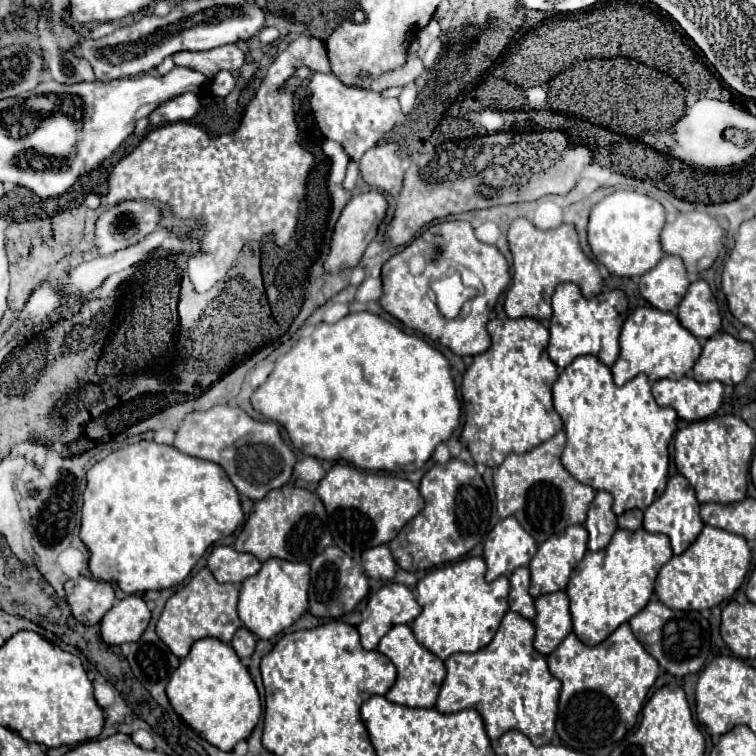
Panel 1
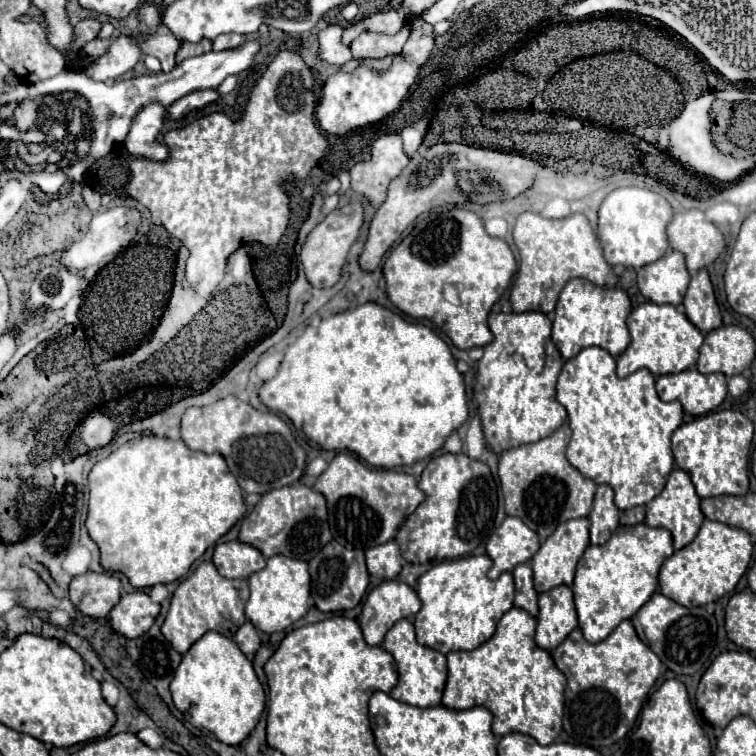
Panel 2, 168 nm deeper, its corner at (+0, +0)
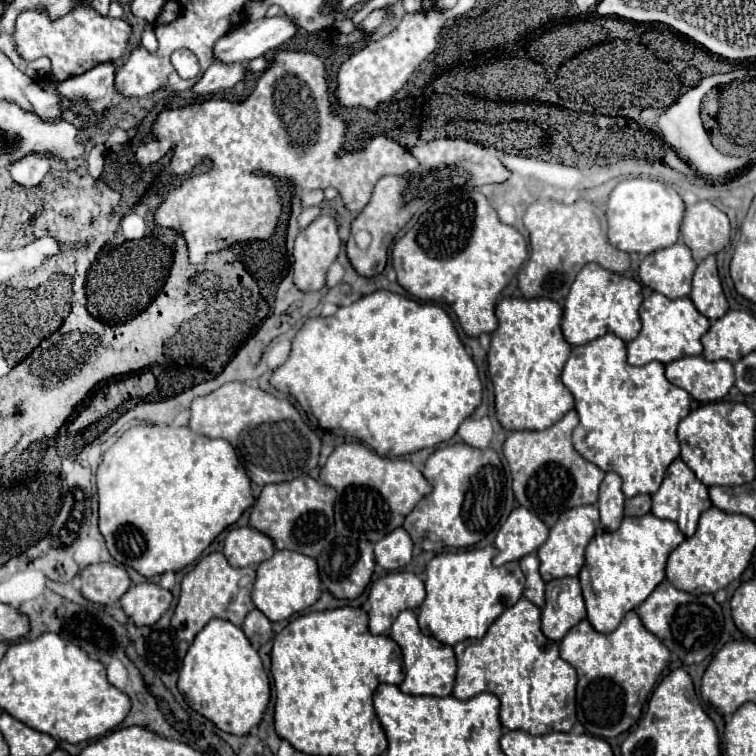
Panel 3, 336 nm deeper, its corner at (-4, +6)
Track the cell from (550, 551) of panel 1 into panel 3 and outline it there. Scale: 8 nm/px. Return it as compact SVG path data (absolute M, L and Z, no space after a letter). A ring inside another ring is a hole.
M586 504L586 506L570 508L564 514L560 514L558 522L550 528L548 540L538 548L540 574L542 574L542 578L546 582L550 582L554 578L564 578L564 576L578 576L580 568L584 566L586 544L596 534L598 524L600 524L600 518L598 518L598 506L596 504Z

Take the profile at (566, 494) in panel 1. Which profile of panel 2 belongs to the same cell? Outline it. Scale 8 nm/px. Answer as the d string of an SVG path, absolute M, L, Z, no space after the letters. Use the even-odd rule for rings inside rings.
M562 424L548 438L542 438L534 444L510 448L500 454L498 476L504 492L506 514L524 520L524 524L528 524L528 528L532 528L542 542L564 520L584 518L592 510L596 484L584 478L564 456L570 434L572 432L568 424Z

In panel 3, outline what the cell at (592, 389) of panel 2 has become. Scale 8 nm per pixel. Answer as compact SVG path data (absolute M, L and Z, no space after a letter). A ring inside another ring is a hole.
M604 334L584 346L574 346L564 366L562 382L576 398L576 412L580 422L574 430L574 448L588 462L596 464L604 472L616 472L622 478L622 490L626 498L636 494L654 494L664 478L666 468L680 456L680 442L676 428L690 412L690 394L668 382L662 362L648 362L644 366L632 366L626 362L626 344L614 334Z

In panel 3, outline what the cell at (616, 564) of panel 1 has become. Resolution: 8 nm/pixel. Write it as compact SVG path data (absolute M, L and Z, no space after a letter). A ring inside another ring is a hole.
M654 514L624 518L616 532L596 534L586 546L586 562L580 570L580 584L590 624L598 632L614 632L624 614L638 608L664 580L666 560L682 542L684 534L676 522L656 518Z

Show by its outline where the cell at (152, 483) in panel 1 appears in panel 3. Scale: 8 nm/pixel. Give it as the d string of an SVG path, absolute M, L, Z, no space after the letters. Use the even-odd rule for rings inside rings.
M132 426L104 454L98 468L100 532L106 540L108 552L116 562L132 566L146 578L186 568L224 528L234 524L252 502L250 478L238 462L232 444L224 438L196 434L188 426Z

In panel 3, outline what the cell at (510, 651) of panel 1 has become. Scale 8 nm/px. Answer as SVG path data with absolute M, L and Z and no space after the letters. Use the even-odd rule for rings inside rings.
M520 598L514 606L506 608L494 624L488 628L486 636L480 640L464 640L454 646L458 672L454 684L454 696L468 700L480 692L490 692L500 700L500 722L510 730L526 730L530 734L548 732L570 732L576 722L576 670L572 664L560 658L558 642L546 638L540 630L542 610L528 598Z

